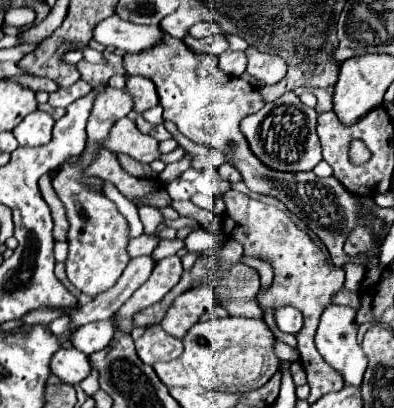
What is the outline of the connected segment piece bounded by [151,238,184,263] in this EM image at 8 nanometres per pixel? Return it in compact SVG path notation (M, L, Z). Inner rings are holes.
M176 238L176 240L162 240L162 242L156 246L151 256L156 263L162 258L175 255L181 248L184 248L184 242L178 240L178 238Z

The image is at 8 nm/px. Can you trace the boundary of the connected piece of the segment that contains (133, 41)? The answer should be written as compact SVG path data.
M112 14L110 18L96 24L96 28L92 30L92 40L122 52L136 54L140 50L146 50L158 44L158 40L162 40L162 30L158 26L130 24L120 16Z

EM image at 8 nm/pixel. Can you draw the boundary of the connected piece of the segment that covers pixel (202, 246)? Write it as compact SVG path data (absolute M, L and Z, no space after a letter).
M197 230L192 231L184 241L191 244L191 252L201 254L215 244L215 237L204 230Z

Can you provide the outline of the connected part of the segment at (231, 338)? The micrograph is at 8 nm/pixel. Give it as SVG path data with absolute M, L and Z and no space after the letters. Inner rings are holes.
M224 316L206 322L196 322L182 338L182 362L190 366L206 390L250 392L264 386L280 368L280 358L274 354L274 336L262 318Z

